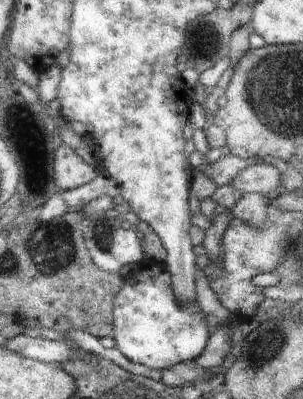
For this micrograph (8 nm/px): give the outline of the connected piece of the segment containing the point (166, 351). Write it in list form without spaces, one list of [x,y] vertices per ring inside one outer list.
[[[142,260],[136,264],[132,275],[125,279],[122,289],[115,294],[113,301],[114,329],[113,337],[119,351],[134,362],[154,368],[170,369],[174,365],[198,358],[210,340],[210,333],[204,313],[197,303],[179,303],[171,287],[171,274],[163,264]]]

